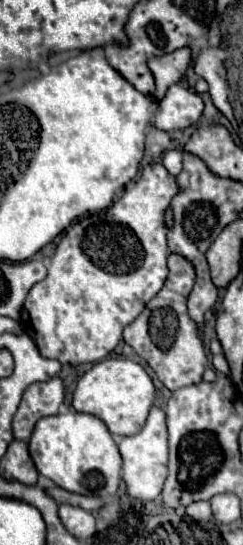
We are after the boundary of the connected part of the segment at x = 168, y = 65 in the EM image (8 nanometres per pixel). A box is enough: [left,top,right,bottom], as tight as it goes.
[147,48,191,100]

